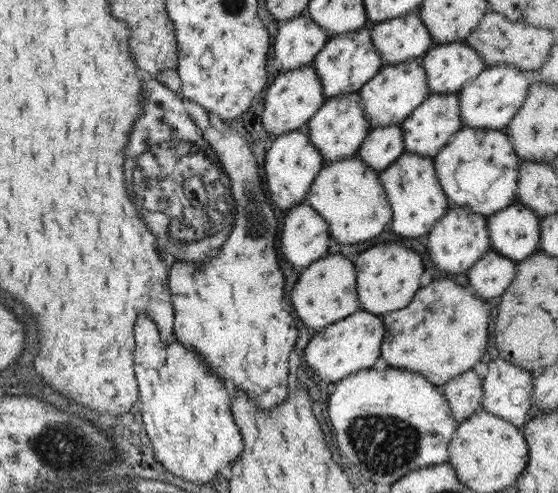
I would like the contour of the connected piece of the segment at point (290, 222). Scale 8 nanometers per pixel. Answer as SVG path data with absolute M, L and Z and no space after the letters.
M305 199L284 213L278 249L292 267L306 267L324 256L331 240L326 221Z

